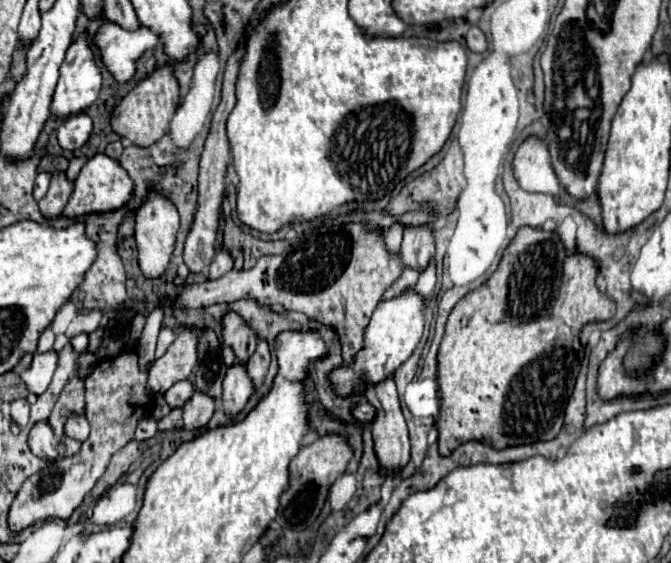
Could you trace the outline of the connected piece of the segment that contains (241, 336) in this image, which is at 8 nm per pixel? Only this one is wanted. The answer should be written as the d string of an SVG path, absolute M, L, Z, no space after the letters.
M228 310L222 318L222 338L224 338L224 344L232 346L238 362L246 362L250 358L250 354L254 352L256 342L258 342L256 332L234 310Z

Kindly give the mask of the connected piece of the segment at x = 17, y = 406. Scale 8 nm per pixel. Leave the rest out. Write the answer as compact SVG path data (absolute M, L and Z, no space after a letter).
M26 398L14 400L10 414L12 414L12 420L14 420L20 428L26 426L28 420L30 420L30 404L28 404L28 400L26 400Z

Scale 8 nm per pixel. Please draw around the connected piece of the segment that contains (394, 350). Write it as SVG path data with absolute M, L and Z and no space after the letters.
M408 288L400 296L394 296L390 300L382 300L378 304L378 308L374 310L372 320L366 328L364 350L358 352L354 366L344 364L342 368L332 372L332 376L330 376L332 386L344 396L352 394L352 392L362 394L362 390L364 390L362 384L376 384L376 382L384 380L386 376L392 376L396 372L396 368L404 360L410 358L410 354L416 350L416 346L422 338L424 310L426 310L426 300L414 288Z

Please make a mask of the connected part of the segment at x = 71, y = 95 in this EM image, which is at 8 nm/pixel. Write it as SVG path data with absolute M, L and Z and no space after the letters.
M84 30L70 44L70 48L66 52L66 60L64 60L64 64L60 68L60 80L56 84L56 92L54 92L54 100L52 100L52 110L50 112L54 116L58 116L58 118L66 118L70 114L86 110L98 98L100 86L102 86L102 70L98 66L98 58L96 58L94 46L92 46L92 42L88 38L88 32Z

